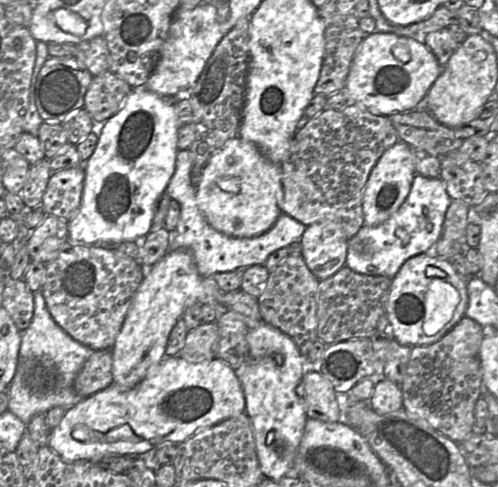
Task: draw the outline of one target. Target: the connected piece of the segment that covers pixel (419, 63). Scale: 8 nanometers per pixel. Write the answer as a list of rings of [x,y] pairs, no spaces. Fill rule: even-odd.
[[[373,32],[360,43],[350,66],[345,91],[350,103],[356,103],[373,114],[389,116],[393,113],[414,110],[427,95],[429,89],[442,72],[435,55],[423,43],[421,38],[413,39],[394,33]]]

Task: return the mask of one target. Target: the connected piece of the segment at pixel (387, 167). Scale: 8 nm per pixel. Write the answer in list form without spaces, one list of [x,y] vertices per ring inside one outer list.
[[[402,141],[389,147],[372,168],[363,191],[364,226],[376,226],[394,214],[407,198],[416,172],[414,150]]]

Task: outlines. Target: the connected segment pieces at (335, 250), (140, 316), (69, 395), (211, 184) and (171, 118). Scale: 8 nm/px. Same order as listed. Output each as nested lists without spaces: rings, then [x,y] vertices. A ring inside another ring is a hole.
[[[324,220],[308,225],[300,243],[306,266],[319,281],[346,266],[348,239],[337,223]]]
[[[184,249],[169,250],[166,253],[166,255],[163,258],[161,258],[158,262],[156,262],[154,265],[152,265],[151,268],[147,268],[147,273],[144,276],[141,284],[139,285],[135,295],[133,296],[131,305],[127,311],[124,322],[111,348],[113,384],[123,388],[132,388],[146,377],[146,374],[150,368],[158,365],[165,357],[172,357],[172,356],[165,356],[165,350],[171,330],[173,329],[177,321],[182,317],[183,311],[185,310],[186,307],[195,303],[214,305],[214,307],[216,307],[218,310],[218,302],[216,301],[215,298],[215,291],[217,288],[218,287],[214,282],[214,280],[212,279],[212,277],[203,277],[199,274],[192,255],[187,250]]]
[[[41,290],[33,293],[33,315],[28,327],[21,332],[18,363],[14,377],[7,389],[8,411],[20,419],[25,425],[36,415],[44,415],[54,407],[70,408],[83,398],[73,389],[73,381],[85,361],[94,352],[80,344],[65,333],[51,317]],[[40,364],[45,369],[51,369],[54,381],[49,385],[31,386],[29,377],[33,368]]]
[[[237,136],[228,140],[208,161],[197,187],[196,200],[201,213],[215,230],[231,237],[251,238],[268,231],[277,221],[282,213],[281,191],[280,164],[271,162],[255,144]]]
[[[146,87],[134,88],[122,107],[101,126],[96,147],[83,164],[85,173],[79,210],[68,221],[68,240],[88,245],[117,246],[123,242],[145,237],[153,223],[153,204],[166,187],[175,171],[180,125],[175,106]]]

